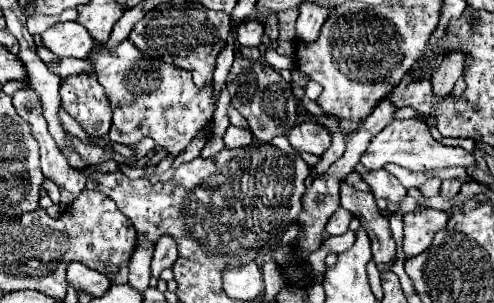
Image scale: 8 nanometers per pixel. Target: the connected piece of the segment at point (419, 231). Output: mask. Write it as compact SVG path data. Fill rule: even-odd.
M416 208L404 214L404 254L406 258L418 256L428 248L434 234L448 222L448 214L432 208Z

